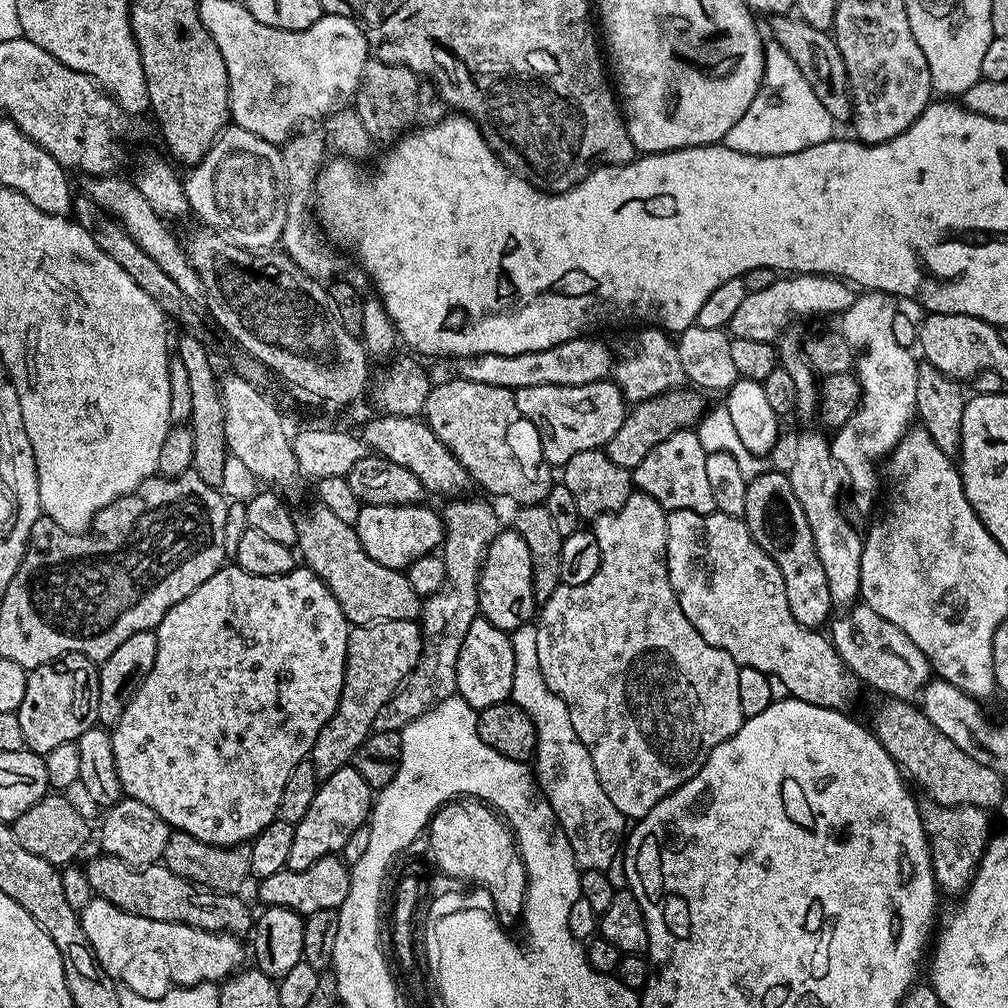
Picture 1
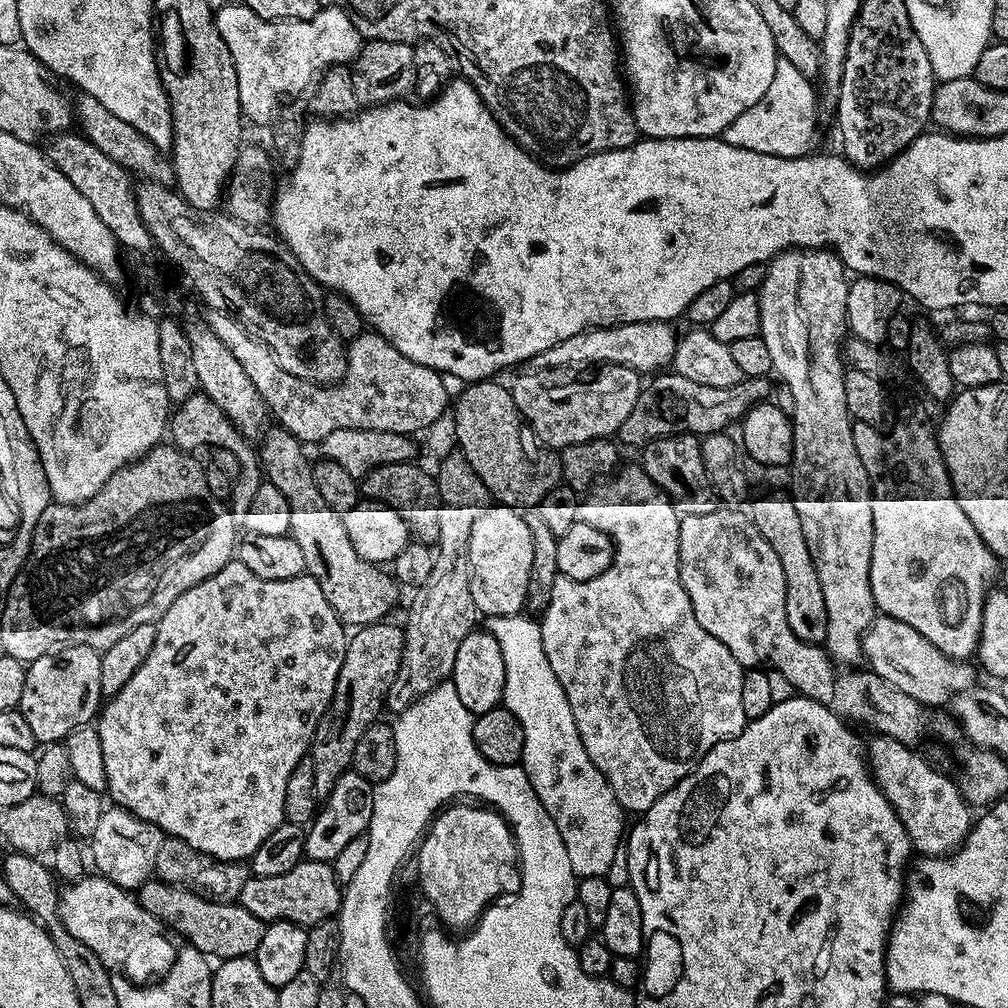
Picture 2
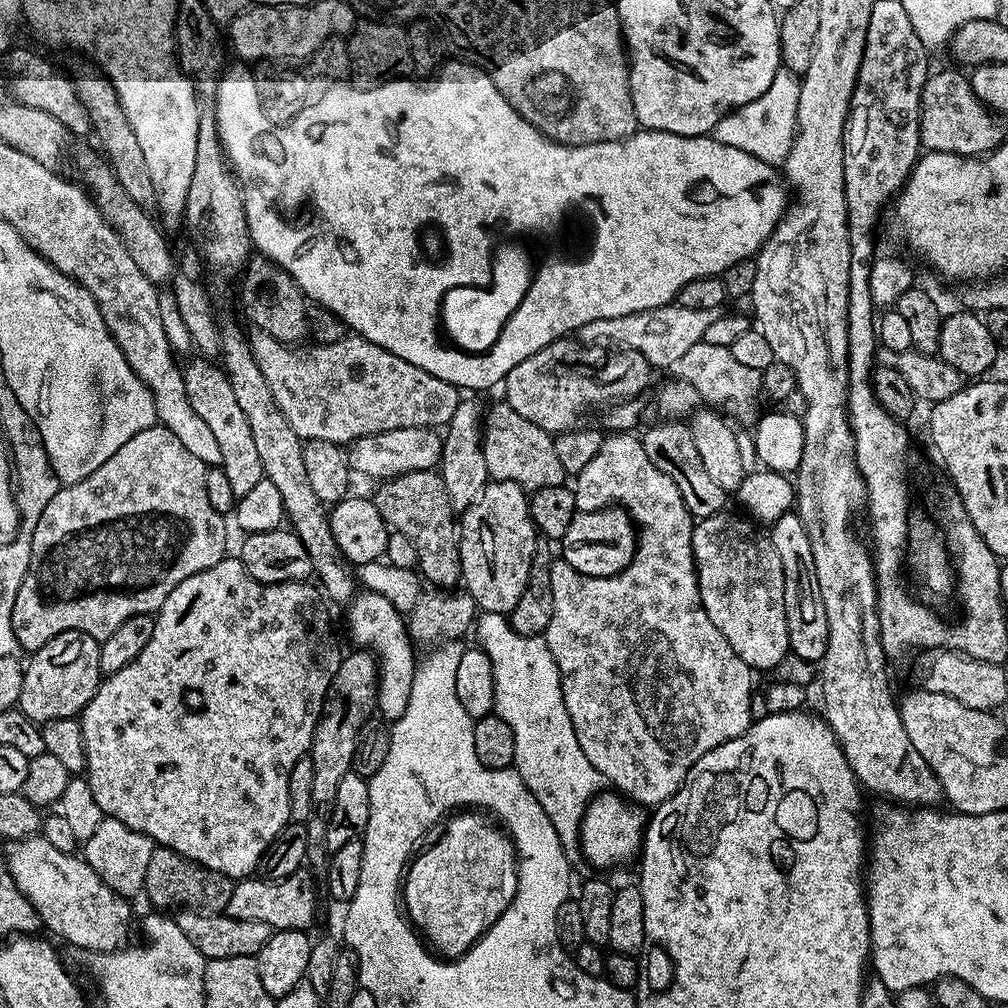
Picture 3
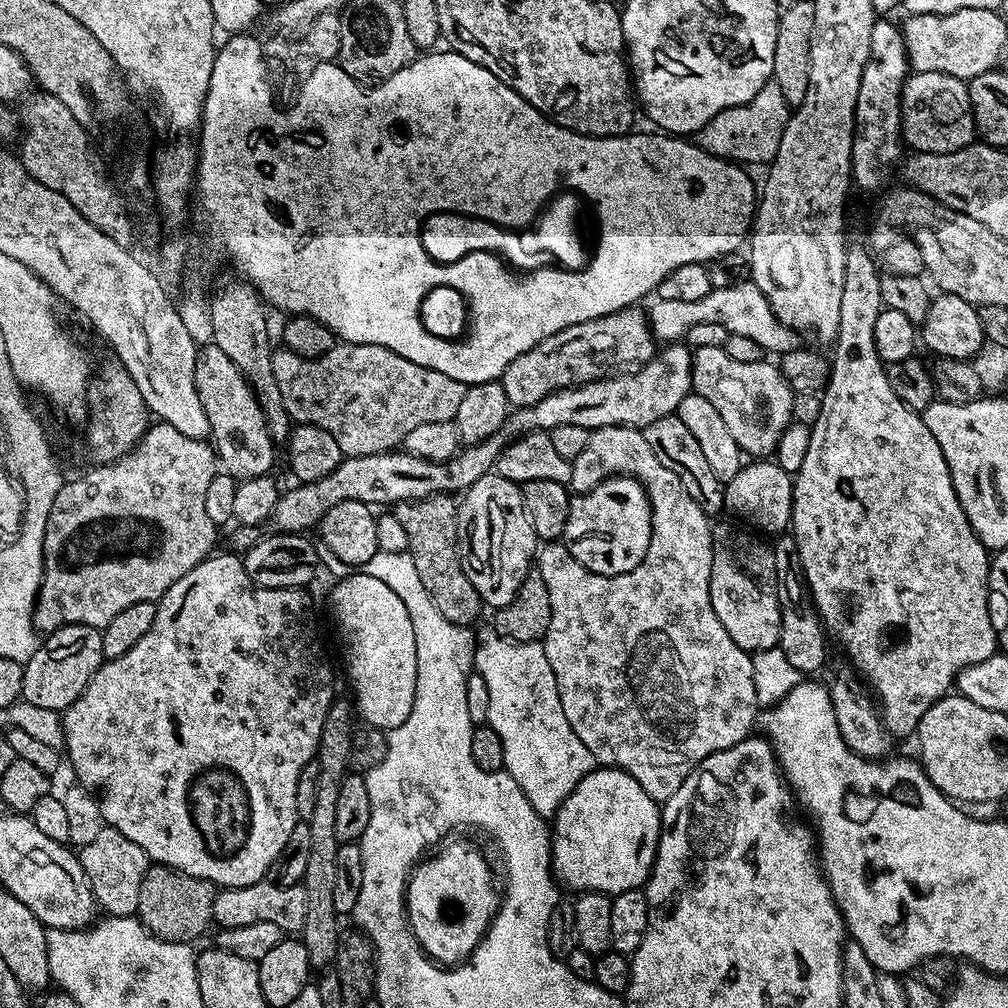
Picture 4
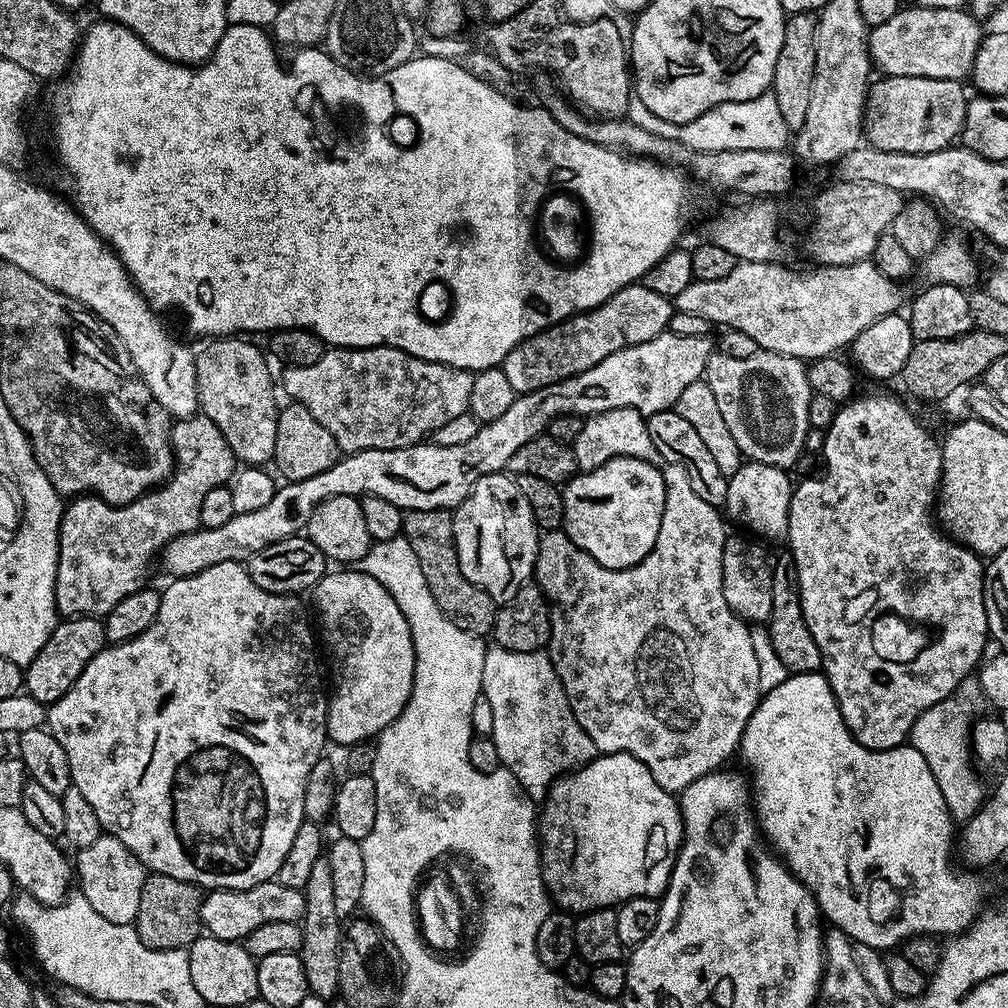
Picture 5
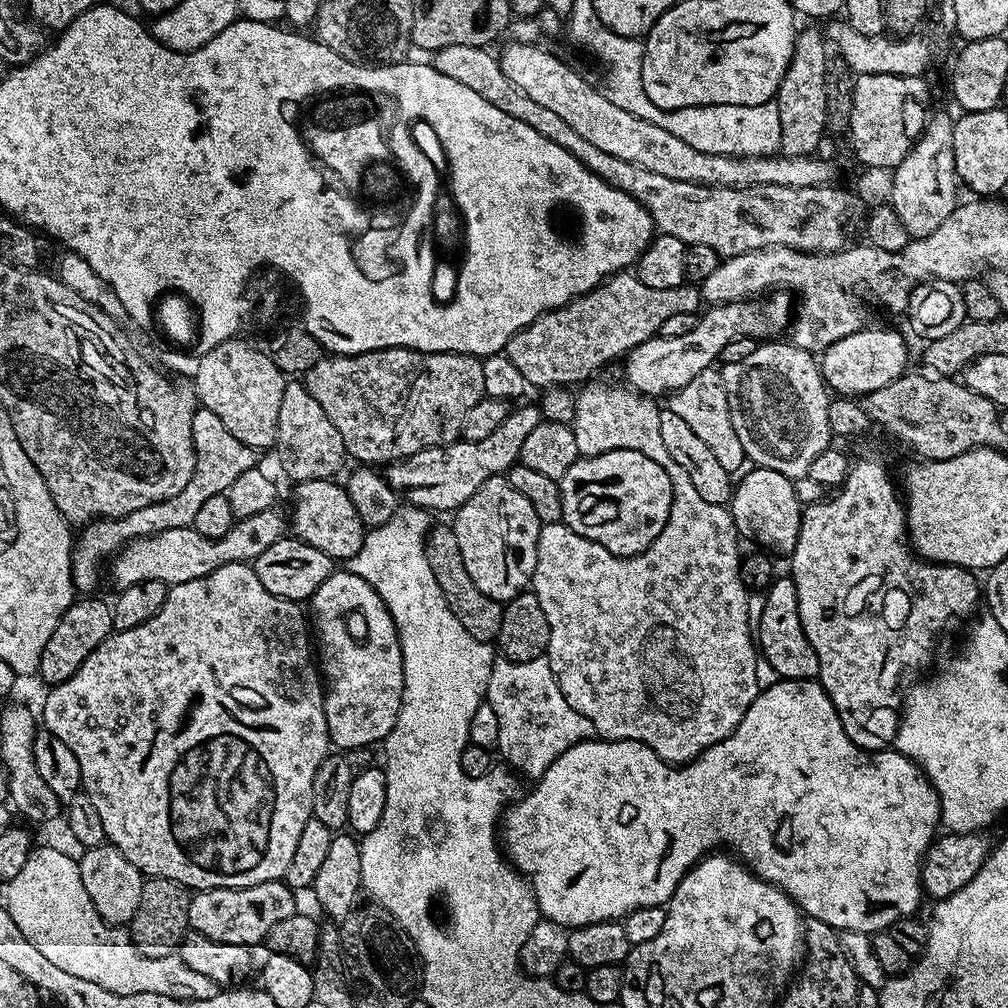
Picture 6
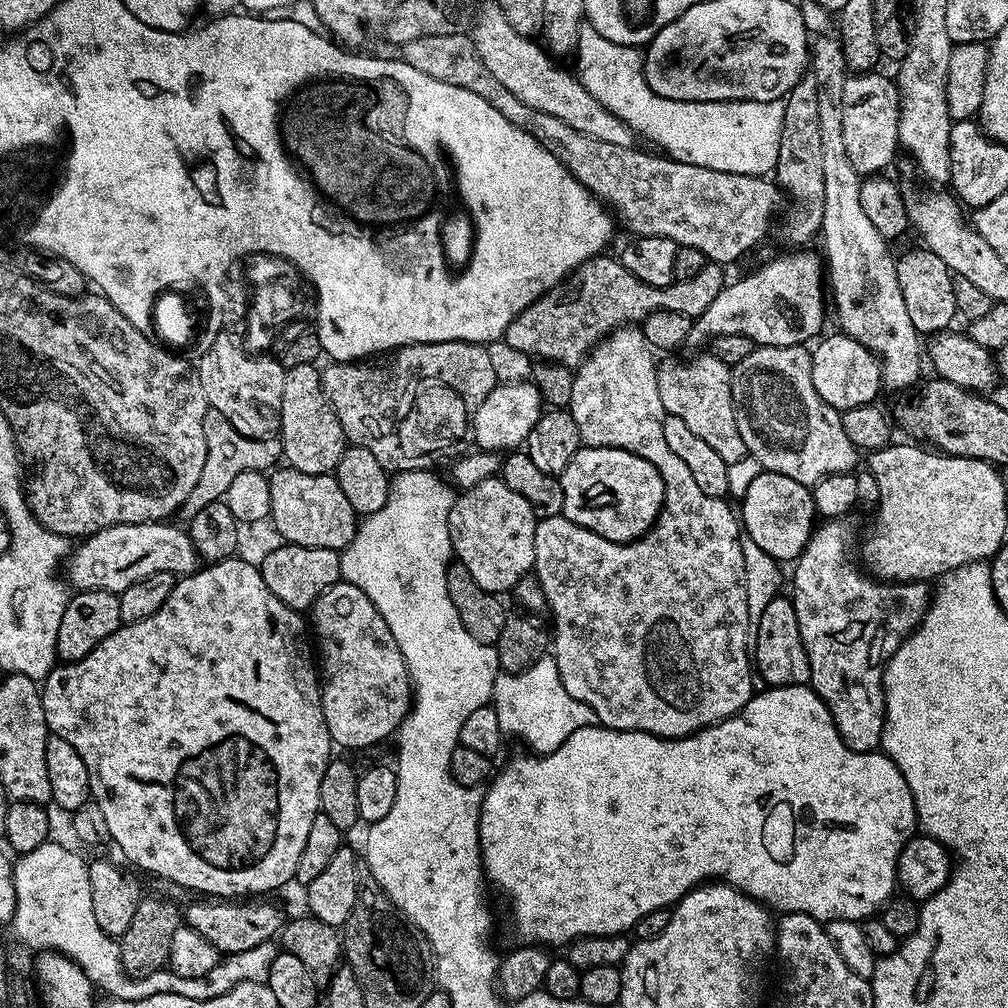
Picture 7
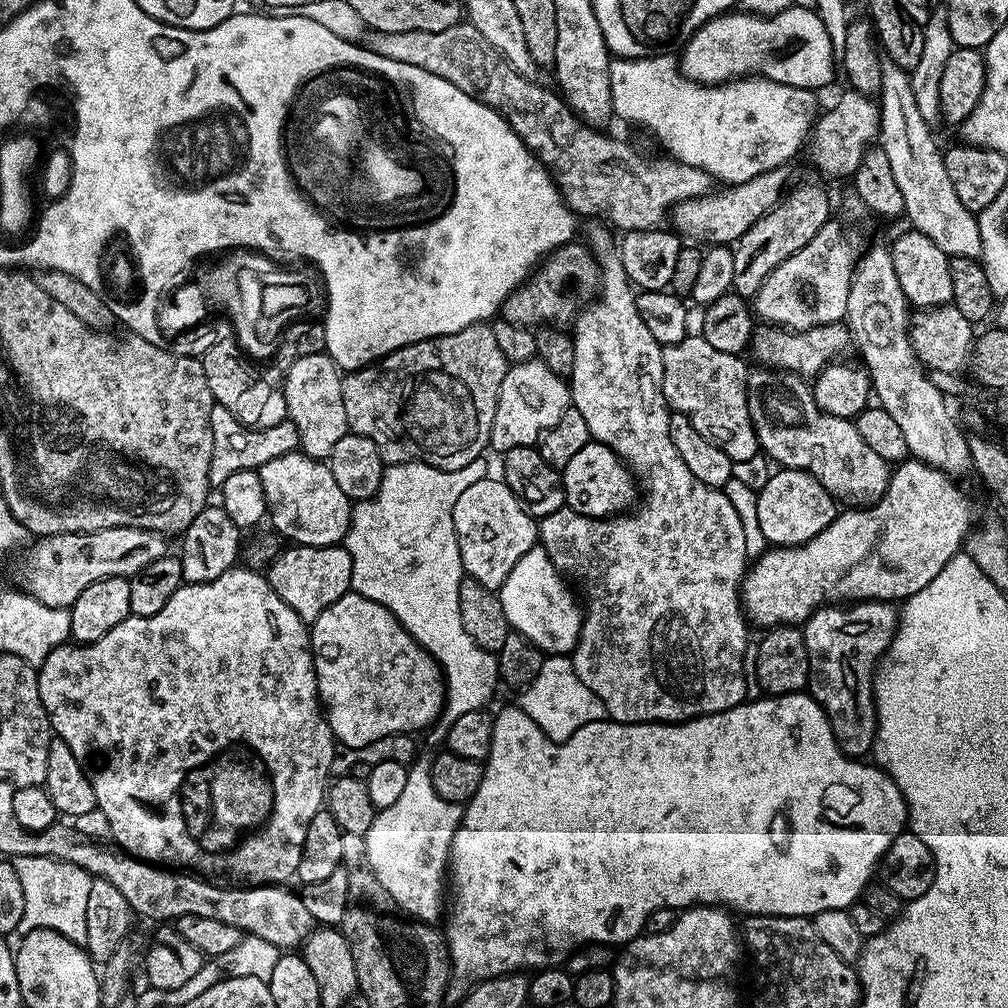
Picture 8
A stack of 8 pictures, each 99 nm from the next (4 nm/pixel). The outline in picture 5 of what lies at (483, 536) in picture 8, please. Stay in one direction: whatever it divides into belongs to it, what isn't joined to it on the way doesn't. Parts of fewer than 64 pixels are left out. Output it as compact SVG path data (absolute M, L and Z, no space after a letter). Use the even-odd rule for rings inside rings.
M504 472L486 474L456 507L453 534L461 574L497 602L514 598L523 584L529 583L536 566L542 535L534 522L530 502L522 498L515 479Z

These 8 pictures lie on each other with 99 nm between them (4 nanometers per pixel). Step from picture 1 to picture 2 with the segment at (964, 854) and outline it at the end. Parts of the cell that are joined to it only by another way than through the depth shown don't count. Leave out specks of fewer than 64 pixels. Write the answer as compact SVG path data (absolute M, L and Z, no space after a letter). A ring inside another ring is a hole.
M876 734L873 740L866 744L866 763L871 771L876 785L886 794L886 798L898 814L900 821L906 826L913 849L920 856L950 856L960 843L968 836L974 823L973 809L964 801L960 785L955 779L947 780L930 761L916 753L915 747L898 742L894 738Z

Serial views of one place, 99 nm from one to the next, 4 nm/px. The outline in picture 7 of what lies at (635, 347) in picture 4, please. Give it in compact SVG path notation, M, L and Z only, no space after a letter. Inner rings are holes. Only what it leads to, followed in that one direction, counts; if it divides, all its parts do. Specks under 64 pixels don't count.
M601 254L586 261L559 286L526 306L526 310L522 310L522 314L518 314L518 318L506 326L503 340L537 361L551 362L572 370L583 364L588 353L613 330L642 322L652 312L674 310L693 318L700 316L702 310L707 310L710 302L718 298L726 283L725 269L719 264L708 262L702 270L698 270L698 274L694 274L694 278L676 280L668 287L659 289L660 301L636 300L632 293L634 281L630 270L623 266L608 268L606 257Z

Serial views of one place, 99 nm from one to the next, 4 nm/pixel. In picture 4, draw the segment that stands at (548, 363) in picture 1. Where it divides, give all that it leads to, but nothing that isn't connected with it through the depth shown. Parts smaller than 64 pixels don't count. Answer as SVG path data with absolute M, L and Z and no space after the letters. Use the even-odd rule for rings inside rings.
M751 279L744 280L741 284L713 288L706 298L698 298L694 302L666 302L653 299L652 305L647 305L646 315L648 323L652 325L652 334L660 342L680 342L687 337L692 326L702 322L718 322L718 326L726 326L730 334L743 334L758 342L768 354L789 352L797 347L798 334L793 328L787 328L772 312L770 302L766 302L766 294L758 290L758 286Z

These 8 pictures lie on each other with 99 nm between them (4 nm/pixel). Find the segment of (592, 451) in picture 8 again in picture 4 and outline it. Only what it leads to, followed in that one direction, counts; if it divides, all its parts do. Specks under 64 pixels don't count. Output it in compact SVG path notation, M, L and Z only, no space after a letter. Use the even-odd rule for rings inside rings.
M609 476L589 492L572 496L570 518L562 542L586 570L599 576L617 576L634 570L646 558L652 537L652 502L649 489L633 476Z

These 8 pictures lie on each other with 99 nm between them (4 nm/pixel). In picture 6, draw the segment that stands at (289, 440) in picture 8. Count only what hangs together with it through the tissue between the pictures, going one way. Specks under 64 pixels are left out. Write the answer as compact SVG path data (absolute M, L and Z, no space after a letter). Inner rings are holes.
M197 407L194 414L192 441L196 451L196 465L190 482L186 482L186 490L181 490L174 494L174 498L161 504L144 506L142 510L136 510L129 516L117 520L93 520L91 524L85 524L79 529L80 536L78 532L72 549L72 587L77 593L95 593L92 591L100 584L100 563L104 559L107 561L115 557L131 540L157 536L162 530L190 528L194 522L194 514L198 514L198 509L206 501L225 495L238 474L246 474L246 470L257 467L257 449L246 446L246 442L238 442L238 438L234 438L234 434L230 434L230 430L222 426L218 414L205 408Z

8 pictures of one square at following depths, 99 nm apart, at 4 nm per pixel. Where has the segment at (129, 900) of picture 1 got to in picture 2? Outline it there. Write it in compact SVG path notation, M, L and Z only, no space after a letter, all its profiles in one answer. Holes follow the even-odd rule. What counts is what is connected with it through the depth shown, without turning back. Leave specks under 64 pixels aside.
M150 879L138 889L142 910L159 920L165 929L185 936L187 943L209 958L217 961L243 956L255 957L258 945L262 943L265 921L254 918L238 902L227 904L221 900L207 900L196 892L168 884L165 880ZM173 928L173 929L172 929ZM216 956L216 957L215 957Z

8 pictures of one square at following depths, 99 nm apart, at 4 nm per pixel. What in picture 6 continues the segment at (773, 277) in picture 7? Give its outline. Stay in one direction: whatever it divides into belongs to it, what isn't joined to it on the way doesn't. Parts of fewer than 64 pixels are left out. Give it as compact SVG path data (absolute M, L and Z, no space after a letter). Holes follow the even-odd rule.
M776 290L767 298L714 304L707 311L697 319L690 334L682 334L678 338L666 338L657 334L627 353L622 360L623 379L646 396L667 397L686 386L690 378L702 374L702 370L713 367L720 359L722 346L726 346L726 342L735 340L737 336L748 336L757 342L783 337L780 335L789 331L794 319L794 296L787 290Z

